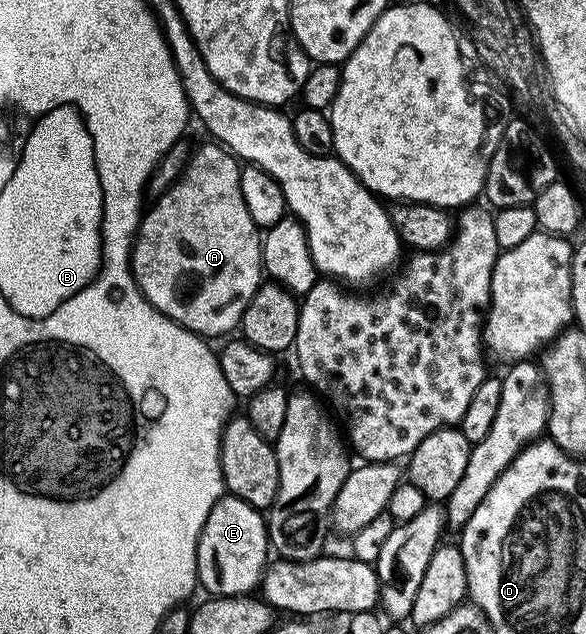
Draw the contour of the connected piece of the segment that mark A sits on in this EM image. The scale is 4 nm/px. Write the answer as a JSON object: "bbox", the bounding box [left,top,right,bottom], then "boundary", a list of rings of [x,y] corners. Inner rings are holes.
{"bbox":[131,143,264,339],"boundary":[[[210,143],[211,145],[203,145],[194,150],[191,158],[187,160],[187,167],[182,177],[177,183],[173,183],[173,187],[164,197],[158,198],[155,205],[146,210],[142,214],[139,222],[139,231],[135,234],[135,244],[131,247],[131,273],[135,276],[135,282],[139,284],[139,289],[143,293],[150,305],[157,307],[157,311],[165,314],[170,321],[188,329],[190,333],[198,333],[204,339],[212,339],[211,337],[219,337],[222,333],[227,333],[230,329],[238,330],[240,328],[243,312],[245,307],[253,299],[253,295],[258,291],[261,282],[264,280],[263,256],[261,255],[261,247],[263,246],[263,238],[261,236],[260,226],[253,223],[253,215],[249,215],[249,207],[245,207],[245,195],[241,195],[241,179],[239,171],[240,162],[218,143]]]}

